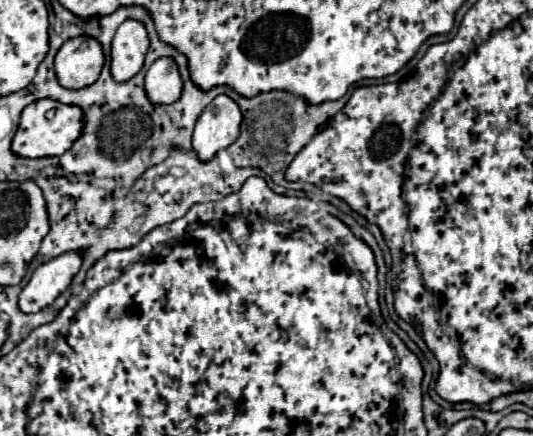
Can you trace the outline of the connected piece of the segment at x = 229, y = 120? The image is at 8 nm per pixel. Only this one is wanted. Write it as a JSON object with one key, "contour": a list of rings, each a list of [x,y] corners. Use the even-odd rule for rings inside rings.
{"contour":[[[225,94],[217,96],[199,116],[193,132],[193,150],[201,160],[211,160],[219,150],[231,146],[241,126],[239,106]]]}

